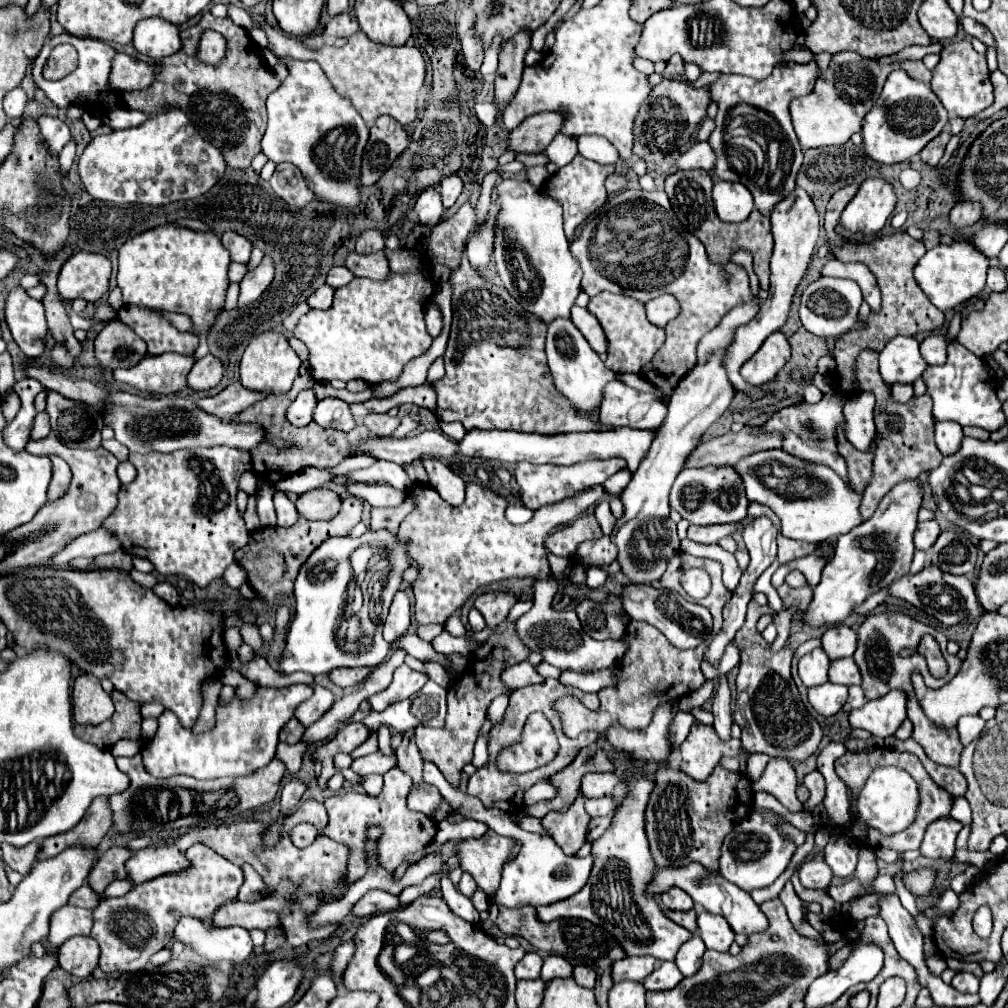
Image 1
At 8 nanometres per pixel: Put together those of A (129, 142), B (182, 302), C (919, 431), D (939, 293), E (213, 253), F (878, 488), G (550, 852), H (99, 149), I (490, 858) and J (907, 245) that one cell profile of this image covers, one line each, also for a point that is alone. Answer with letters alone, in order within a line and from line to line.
A H
B E
C F
D
G
I
J

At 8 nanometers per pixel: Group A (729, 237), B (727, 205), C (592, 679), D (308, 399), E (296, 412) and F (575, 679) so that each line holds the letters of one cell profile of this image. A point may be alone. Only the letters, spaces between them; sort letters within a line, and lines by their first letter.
A
B
C F
D E

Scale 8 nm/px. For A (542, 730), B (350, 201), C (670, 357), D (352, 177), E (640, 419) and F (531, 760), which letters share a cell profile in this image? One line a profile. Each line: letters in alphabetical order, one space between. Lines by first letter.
A F
B D
C
E

